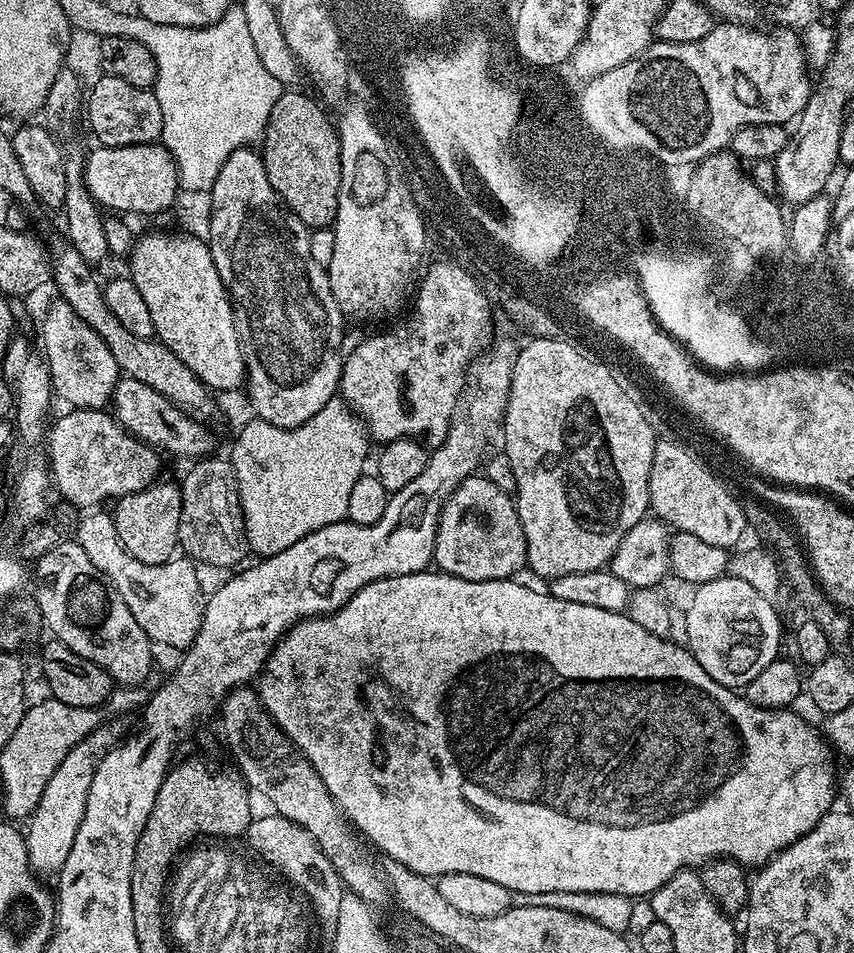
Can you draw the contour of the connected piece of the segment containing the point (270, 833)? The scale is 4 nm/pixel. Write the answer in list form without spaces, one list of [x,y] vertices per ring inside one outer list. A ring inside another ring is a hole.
[[[279,814],[255,817],[244,835],[245,842],[270,866],[284,877],[298,882],[302,879],[302,890],[308,896],[309,907],[326,904],[328,908],[340,906],[346,894],[341,876],[333,863],[326,858],[312,835],[297,823]]]

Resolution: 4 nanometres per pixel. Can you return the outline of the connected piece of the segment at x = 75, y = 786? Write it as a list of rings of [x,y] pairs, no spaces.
[[[114,718],[112,722],[102,722],[78,744],[69,750],[57,770],[49,778],[41,798],[29,817],[26,827],[25,840],[27,842],[28,861],[34,872],[57,873],[66,862],[70,848],[74,844],[74,837],[81,825],[82,815],[85,813],[86,798],[89,797],[90,784],[95,770],[106,752],[117,747],[127,735],[122,721]]]

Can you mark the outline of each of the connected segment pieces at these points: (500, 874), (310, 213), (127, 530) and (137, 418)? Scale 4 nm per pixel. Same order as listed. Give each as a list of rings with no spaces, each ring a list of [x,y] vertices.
[[[425,570],[425,571],[422,571],[422,572],[415,572],[415,573],[414,573],[414,574],[406,574],[406,575],[405,575],[405,576],[391,576],[391,577],[390,577],[390,578],[382,578],[382,579],[381,579],[381,580],[379,580],[379,581],[378,581],[378,582],[370,582],[370,586],[362,586],[362,590],[358,590],[358,594],[354,594],[354,598],[350,598],[350,602],[346,602],[346,603],[345,603],[345,604],[343,604],[343,605],[342,605],[342,607],[340,607],[340,608],[339,608],[339,610],[338,610],[338,611],[336,611],[336,612],[331,612],[331,614],[330,614],[330,615],[329,615],[329,616],[322,616],[322,617],[319,617],[319,618],[305,618],[305,619],[303,619],[303,620],[301,620],[301,621],[300,621],[300,623],[299,623],[299,624],[296,624],[296,625],[294,625],[294,627],[293,627],[293,628],[290,628],[290,629],[288,629],[288,631],[287,631],[287,632],[285,632],[285,633],[284,633],[284,637],[282,637],[282,639],[280,639],[280,640],[279,640],[279,641],[278,641],[278,643],[277,643],[277,644],[275,644],[275,645],[274,645],[274,646],[273,646],[273,647],[272,647],[272,653],[270,653],[270,654],[269,654],[269,656],[268,656],[268,660],[267,660],[267,662],[265,662],[265,663],[264,663],[264,666],[263,666],[263,669],[262,669],[262,671],[261,671],[261,673],[260,673],[260,675],[259,675],[259,677],[258,677],[258,691],[259,691],[259,694],[260,694],[260,701],[261,701],[261,702],[262,702],[262,706],[263,706],[263,707],[264,707],[264,709],[265,709],[265,710],[267,710],[267,712],[268,712],[268,713],[269,713],[269,714],[270,714],[270,718],[271,718],[271,719],[272,719],[272,721],[274,721],[274,723],[276,723],[276,724],[277,724],[277,726],[278,726],[278,727],[279,727],[279,728],[281,728],[281,729],[282,729],[282,730],[283,730],[283,732],[284,732],[284,733],[286,733],[286,735],[287,735],[287,736],[288,736],[288,741],[290,741],[290,743],[291,743],[291,744],[295,744],[295,745],[296,745],[296,747],[297,747],[297,748],[299,748],[299,750],[300,750],[300,753],[301,753],[301,754],[303,754],[303,756],[304,756],[304,757],[306,757],[306,759],[307,759],[307,760],[308,760],[308,761],[309,761],[309,762],[311,762],[311,763],[312,763],[312,765],[313,765],[313,766],[314,766],[314,770],[315,770],[315,771],[316,771],[316,773],[317,773],[317,774],[318,774],[318,778],[322,778],[322,779],[323,779],[323,780],[324,780],[324,785],[325,785],[325,786],[326,786],[326,790],[330,790],[330,794],[331,794],[331,795],[332,795],[332,797],[333,797],[333,798],[334,798],[334,802],[335,802],[335,803],[336,803],[336,805],[337,805],[337,806],[338,806],[338,807],[339,807],[339,808],[340,808],[340,809],[341,809],[341,810],[342,810],[342,811],[343,811],[343,812],[344,812],[344,814],[345,814],[345,816],[346,816],[346,817],[347,817],[347,818],[348,818],[348,820],[349,820],[349,821],[351,821],[351,823],[352,823],[352,824],[353,824],[353,825],[354,825],[354,826],[355,826],[355,829],[356,829],[356,830],[357,830],[357,831],[358,831],[358,832],[359,832],[359,833],[362,833],[362,834],[363,834],[363,835],[364,835],[364,836],[365,836],[365,837],[367,837],[367,836],[366,836],[366,835],[368,835],[368,836],[369,836],[369,838],[370,838],[370,839],[372,839],[372,840],[373,840],[373,842],[374,842],[374,843],[376,843],[376,844],[377,844],[377,846],[378,846],[378,847],[380,847],[380,848],[381,848],[381,850],[382,850],[382,851],[384,851],[384,852],[385,852],[385,853],[384,853],[384,854],[383,854],[383,855],[384,855],[384,856],[385,856],[385,857],[387,857],[387,859],[390,859],[390,860],[397,860],[397,861],[398,861],[398,862],[402,862],[402,863],[403,863],[403,864],[405,864],[405,865],[406,865],[406,866],[407,866],[407,867],[408,867],[408,868],[409,868],[409,869],[410,869],[410,870],[414,870],[414,871],[415,871],[415,872],[417,872],[417,873],[418,873],[418,874],[422,874],[422,875],[423,875],[423,876],[426,876],[426,877],[429,877],[429,878],[439,878],[439,877],[441,877],[441,876],[444,876],[444,875],[454,875],[454,874],[468,874],[468,875],[477,875],[477,876],[478,876],[478,878],[484,878],[484,879],[490,879],[490,880],[492,880],[492,882],[496,882],[496,883],[497,883],[497,884],[499,884],[499,885],[500,885],[500,886],[504,886],[504,887],[506,887],[506,888],[508,888],[508,891],[509,891],[509,892],[510,892],[510,893],[514,893],[514,892],[546,892],[546,891],[580,891],[580,892],[601,892],[601,893],[602,893],[602,894],[610,894],[610,895],[620,895],[620,896],[626,896],[626,897],[629,897],[629,898],[648,898],[648,897],[651,897],[651,895],[652,895],[652,893],[653,893],[653,892],[657,892],[657,890],[659,890],[659,888],[661,888],[661,887],[662,887],[662,886],[663,886],[663,884],[664,884],[664,883],[665,883],[665,882],[666,882],[666,881],[667,881],[667,880],[669,880],[669,879],[670,879],[670,878],[674,878],[674,874],[678,874],[678,873],[679,873],[679,872],[683,872],[683,871],[685,871],[685,870],[692,870],[692,869],[695,869],[695,868],[696,868],[696,867],[697,867],[697,866],[703,866],[703,865],[705,865],[705,864],[707,864],[707,863],[709,863],[709,862],[711,862],[711,861],[713,861],[713,860],[715,860],[715,859],[717,859],[717,858],[731,858],[731,859],[733,859],[733,860],[735,860],[735,861],[736,861],[736,863],[737,863],[737,864],[742,864],[742,865],[745,865],[745,866],[751,866],[751,864],[756,864],[756,865],[755,865],[755,866],[763,866],[763,865],[765,865],[765,864],[767,864],[767,863],[768,863],[768,861],[769,861],[769,860],[771,860],[771,859],[772,859],[772,857],[773,857],[773,856],[775,856],[775,855],[776,855],[776,853],[778,853],[778,852],[780,852],[780,851],[781,851],[781,850],[782,850],[782,849],[783,849],[783,848],[788,848],[788,847],[790,847],[790,845],[792,845],[792,844],[793,844],[793,842],[794,842],[794,841],[796,841],[796,840],[797,840],[797,839],[798,839],[798,838],[802,838],[802,837],[803,837],[803,836],[804,836],[804,835],[806,835],[806,834],[807,834],[807,832],[808,832],[808,831],[809,831],[809,830],[810,830],[810,829],[811,829],[811,828],[814,828],[814,827],[815,827],[815,826],[816,826],[816,823],[818,823],[818,821],[819,821],[819,820],[820,820],[820,819],[821,819],[821,818],[823,818],[823,817],[824,817],[824,816],[826,816],[826,815],[828,815],[828,813],[829,813],[829,811],[830,811],[830,809],[831,809],[831,808],[832,808],[832,807],[833,807],[833,804],[832,804],[832,788],[833,788],[833,792],[834,792],[834,785],[835,785],[835,784],[836,784],[836,783],[837,783],[837,780],[838,780],[838,768],[837,768],[837,772],[836,772],[836,764],[835,764],[835,762],[834,762],[834,761],[832,761],[832,754],[833,754],[833,755],[834,755],[834,748],[833,748],[833,746],[832,746],[832,744],[830,744],[830,743],[829,743],[829,741],[828,741],[828,740],[827,740],[827,739],[825,739],[825,737],[824,737],[824,736],[823,736],[823,735],[821,735],[821,733],[820,733],[820,732],[819,732],[819,731],[818,731],[818,733],[816,733],[816,732],[815,732],[815,730],[814,730],[814,729],[812,729],[812,728],[811,728],[811,726],[810,726],[810,725],[808,725],[808,724],[807,724],[807,722],[806,722],[806,721],[804,721],[804,720],[803,720],[803,718],[802,718],[802,717],[800,717],[800,716],[799,716],[799,714],[798,714],[798,713],[796,713],[796,712],[792,712],[792,711],[796,711],[796,710],[773,710],[773,709],[770,709],[770,708],[759,708],[759,707],[758,707],[758,706],[754,706],[754,705],[753,705],[753,704],[751,704],[751,703],[750,703],[750,702],[749,702],[749,701],[748,701],[748,700],[745,700],[745,699],[744,699],[744,697],[743,697],[743,695],[741,695],[741,693],[740,693],[740,692],[739,692],[739,691],[736,691],[736,690],[733,690],[733,689],[730,689],[730,688],[728,688],[728,687],[727,687],[727,686],[725,686],[725,684],[719,684],[719,683],[718,683],[718,682],[714,682],[714,678],[710,678],[710,674],[706,674],[706,670],[702,670],[702,666],[701,666],[701,665],[700,665],[700,663],[698,663],[698,661],[697,661],[697,660],[696,660],[696,659],[694,659],[694,658],[693,658],[693,657],[692,657],[692,653],[691,653],[691,652],[689,652],[689,651],[688,651],[688,649],[687,649],[687,647],[684,647],[684,646],[681,646],[681,645],[680,645],[680,644],[679,644],[679,643],[676,643],[676,642],[673,642],[673,641],[672,641],[672,640],[671,640],[671,639],[668,639],[668,638],[665,638],[665,637],[663,637],[663,636],[655,636],[655,635],[654,635],[654,634],[646,634],[646,630],[642,630],[642,626],[638,626],[638,622],[634,622],[634,621],[633,621],[633,620],[631,620],[631,619],[630,619],[630,617],[628,617],[628,616],[627,616],[627,614],[625,614],[625,613],[624,613],[624,612],[611,612],[611,611],[610,611],[610,610],[598,610],[598,606],[578,606],[578,602],[562,602],[562,601],[561,601],[561,600],[559,600],[559,599],[558,599],[558,598],[554,598],[554,597],[553,597],[553,596],[549,596],[549,595],[548,595],[548,593],[547,593],[547,591],[544,591],[544,590],[540,590],[540,592],[535,592],[535,590],[534,590],[534,589],[532,589],[532,588],[527,588],[527,586],[526,586],[526,585],[524,585],[524,584],[519,584],[519,582],[518,582],[518,581],[519,581],[519,579],[516,579],[516,578],[513,578],[513,579],[510,579],[510,580],[487,580],[487,581],[486,581],[486,582],[474,582],[474,581],[473,581],[473,580],[463,580],[463,579],[462,579],[462,578],[458,578],[458,577],[457,577],[457,576],[448,576],[448,575],[447,575],[447,574],[445,574],[445,573],[444,573],[444,572],[441,572],[441,571],[439,571],[439,570]]]
[[[296,90],[281,91],[278,102],[274,102],[274,110],[270,110],[270,118],[268,124],[264,127],[264,135],[262,137],[262,155],[264,158],[264,165],[266,166],[266,178],[270,178],[270,186],[274,186],[274,190],[284,201],[285,206],[289,208],[292,213],[299,218],[309,230],[314,228],[329,227],[335,221],[336,211],[338,210],[338,194],[340,193],[340,134],[337,125],[307,96],[304,92],[292,92]]]
[[[157,482],[148,488],[131,492],[115,501],[116,510],[111,513],[122,547],[138,562],[165,563],[177,555],[180,548],[178,526],[182,518],[182,498],[179,483]]]
[[[121,378],[117,384],[111,411],[116,421],[132,436],[137,436],[143,444],[161,453],[173,452],[176,456],[192,456],[191,458],[207,458],[217,451],[216,436],[208,429],[209,425],[203,420],[196,420],[178,405],[170,402],[158,390],[150,390],[146,382]]]

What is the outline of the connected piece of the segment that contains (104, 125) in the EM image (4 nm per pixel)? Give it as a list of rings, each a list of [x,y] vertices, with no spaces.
[[[103,75],[98,82],[90,85],[86,92],[86,118],[97,136],[99,143],[106,148],[121,148],[122,146],[138,146],[139,144],[154,144],[162,134],[162,106],[158,106],[155,91],[130,86],[130,82],[122,82],[122,78]]]

